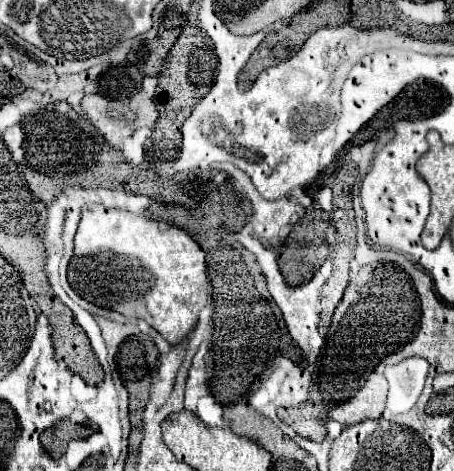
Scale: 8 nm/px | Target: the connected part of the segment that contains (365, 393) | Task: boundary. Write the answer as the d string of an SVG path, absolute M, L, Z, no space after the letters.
M371 373L363 387L345 403L335 405L327 415L341 425L355 425L365 419L379 419L385 409L387 379L379 373Z

